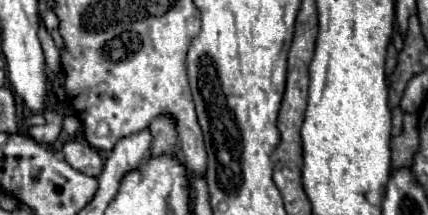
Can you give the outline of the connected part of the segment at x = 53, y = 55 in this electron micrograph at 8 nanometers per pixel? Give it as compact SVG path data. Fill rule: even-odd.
M41 22L41 30L39 30L39 40L43 44L43 52L45 52L45 60L47 60L47 68L49 72L59 72L61 70L61 54L53 44L51 34L45 30L43 22Z

